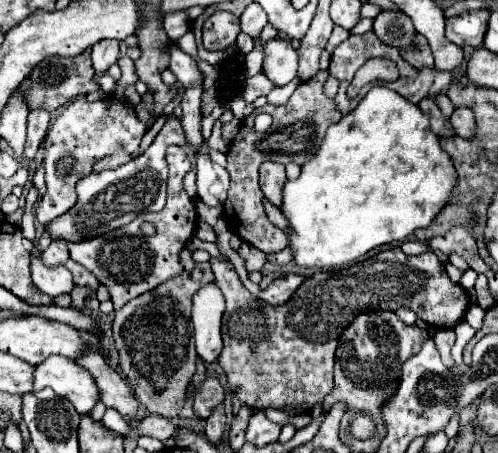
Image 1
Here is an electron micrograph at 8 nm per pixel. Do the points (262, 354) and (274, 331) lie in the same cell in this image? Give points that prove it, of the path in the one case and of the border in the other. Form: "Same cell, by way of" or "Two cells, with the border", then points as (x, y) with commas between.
Same cell, by way of (267, 342)

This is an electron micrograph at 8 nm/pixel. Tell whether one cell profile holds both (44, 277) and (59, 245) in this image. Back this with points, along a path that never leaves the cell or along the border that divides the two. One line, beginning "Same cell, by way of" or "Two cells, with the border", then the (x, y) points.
Two cells, with the border (41, 253), (42, 263), (45, 264), (46, 267), (54, 268), (60, 267), (60, 265), (65, 265)

